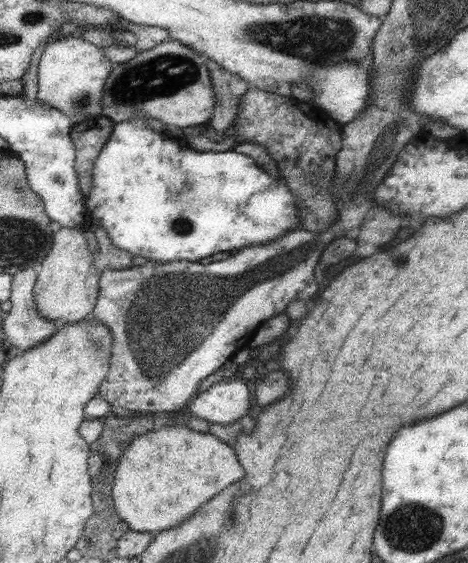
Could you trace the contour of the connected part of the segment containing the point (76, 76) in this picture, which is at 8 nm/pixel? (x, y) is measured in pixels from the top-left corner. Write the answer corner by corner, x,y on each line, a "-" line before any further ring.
73,35
55,39
40,58
37,100
54,106
69,118
79,113
88,114
89,118
102,116
102,99
111,69
113,63
103,55
99,46
95,47
86,39
73,39

